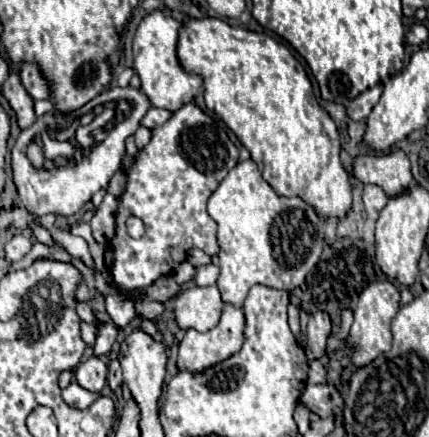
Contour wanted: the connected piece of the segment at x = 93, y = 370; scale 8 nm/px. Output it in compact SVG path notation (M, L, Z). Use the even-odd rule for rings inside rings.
M89 356L75 368L75 378L79 386L83 386L89 392L101 392L105 386L105 376L107 364L97 356Z

